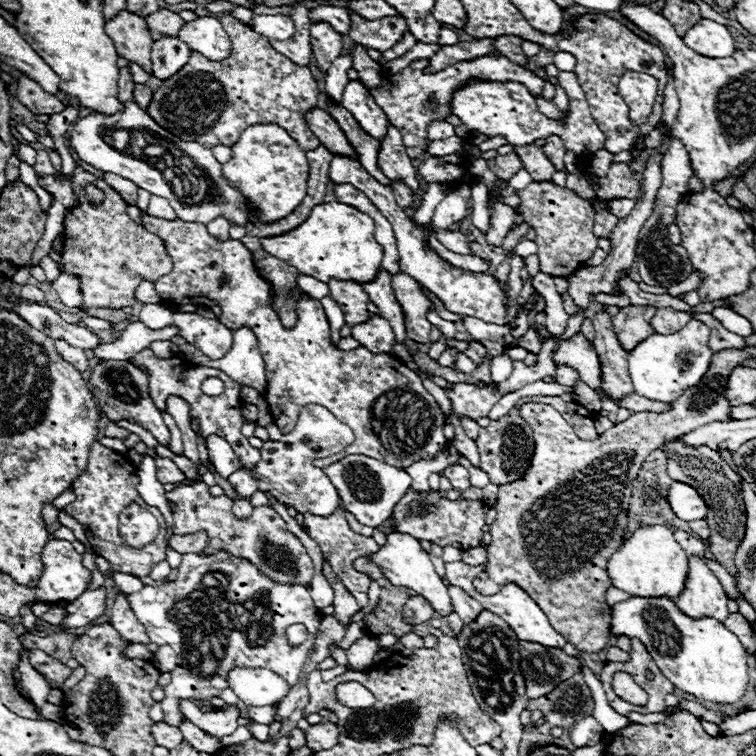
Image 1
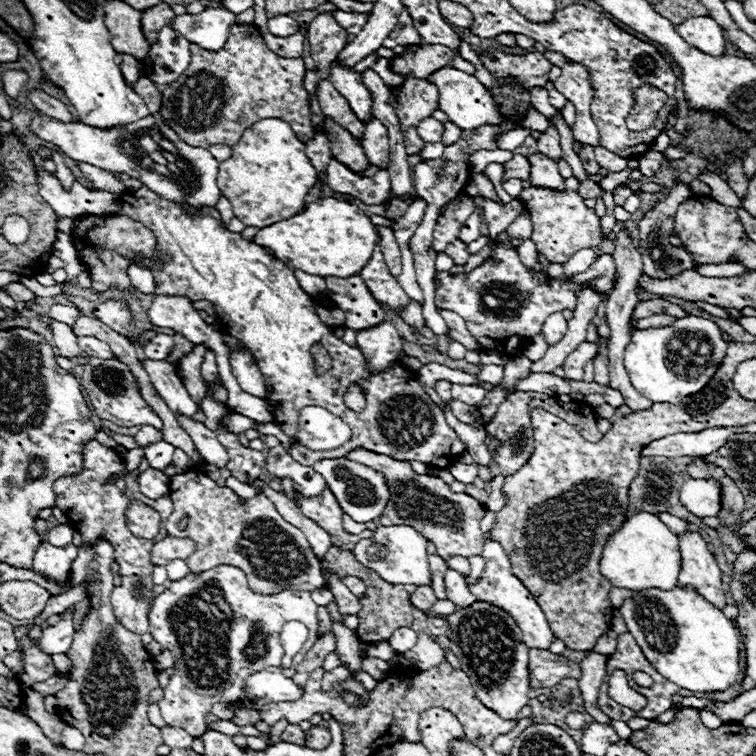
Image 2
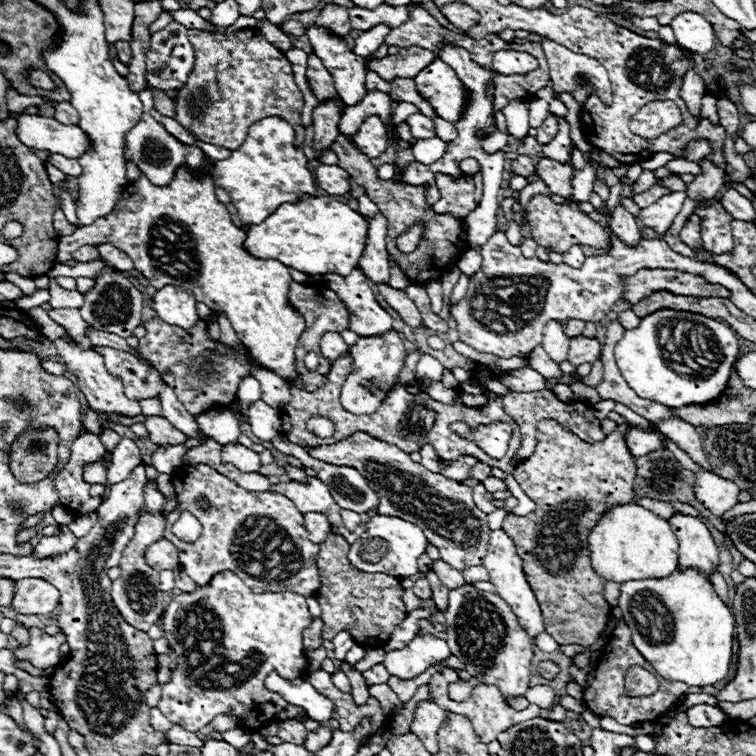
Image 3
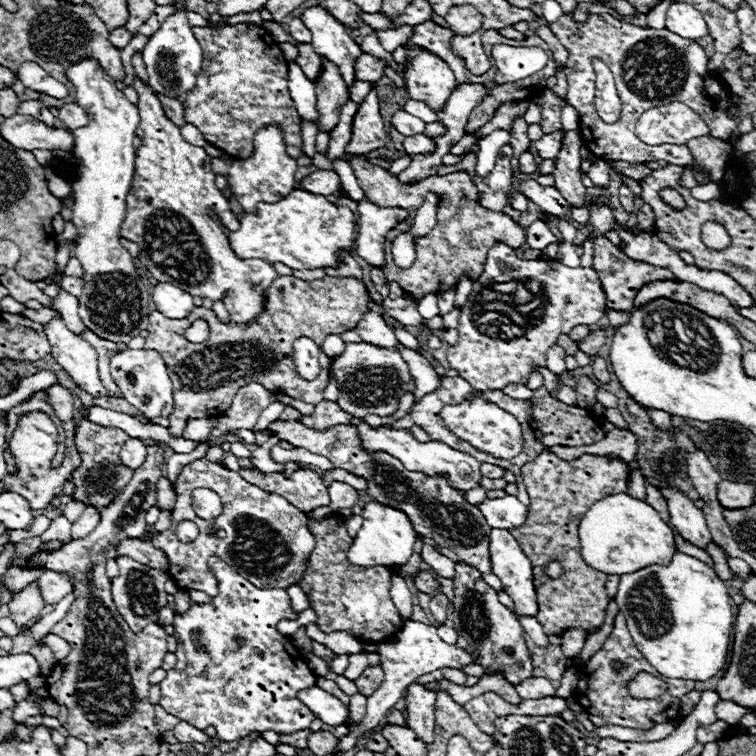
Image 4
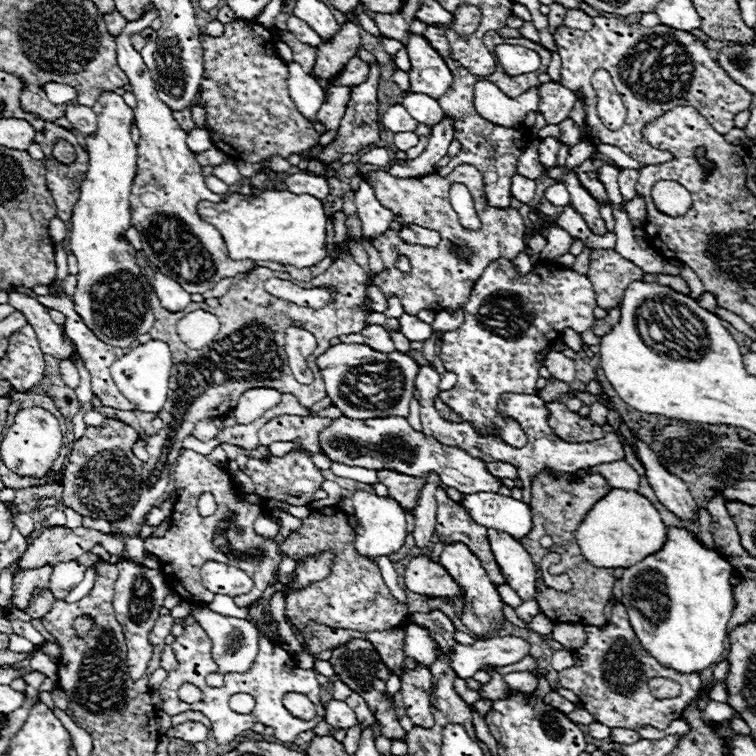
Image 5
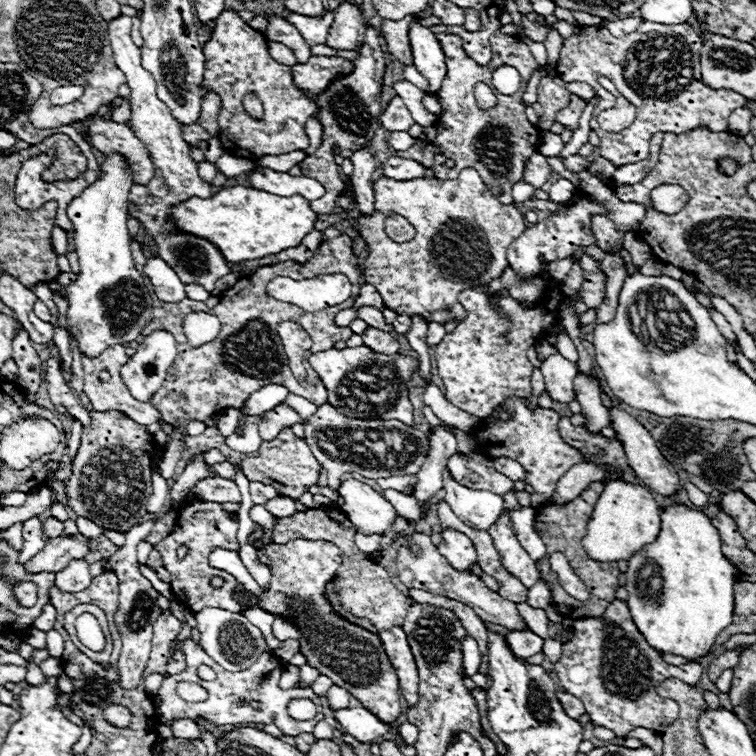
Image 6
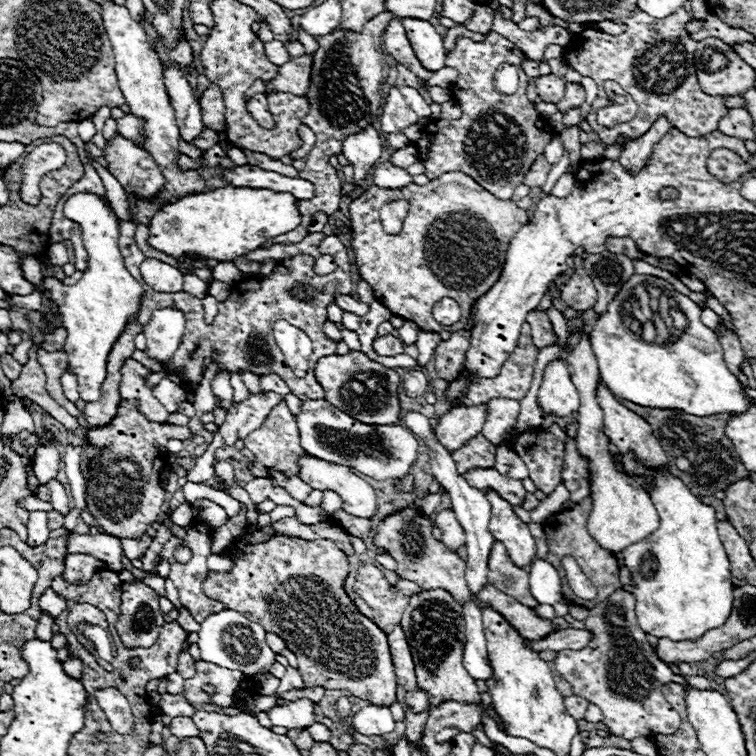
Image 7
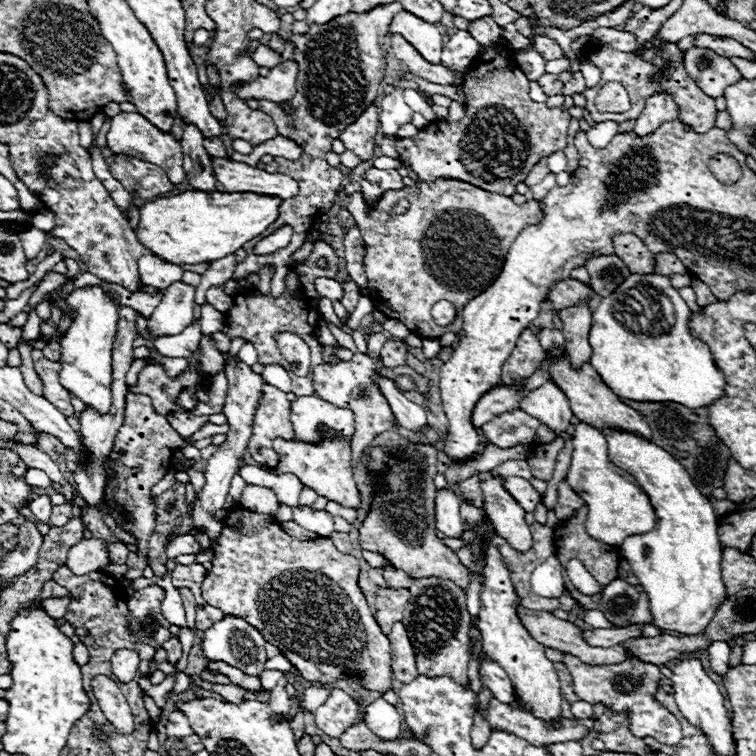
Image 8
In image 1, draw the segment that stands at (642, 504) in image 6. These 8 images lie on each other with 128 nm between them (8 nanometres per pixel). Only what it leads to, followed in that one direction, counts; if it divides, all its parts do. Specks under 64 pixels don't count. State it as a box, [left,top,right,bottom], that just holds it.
[608,524,688,598]

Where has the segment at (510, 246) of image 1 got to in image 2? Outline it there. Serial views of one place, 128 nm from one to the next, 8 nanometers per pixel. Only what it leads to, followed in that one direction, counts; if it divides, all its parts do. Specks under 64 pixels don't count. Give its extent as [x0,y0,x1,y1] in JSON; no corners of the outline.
[508,212,532,240]

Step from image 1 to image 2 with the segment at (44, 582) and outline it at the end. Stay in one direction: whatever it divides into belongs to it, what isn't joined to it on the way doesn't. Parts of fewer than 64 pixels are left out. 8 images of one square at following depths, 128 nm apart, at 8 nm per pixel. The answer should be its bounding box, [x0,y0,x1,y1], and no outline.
[32,540,78,584]

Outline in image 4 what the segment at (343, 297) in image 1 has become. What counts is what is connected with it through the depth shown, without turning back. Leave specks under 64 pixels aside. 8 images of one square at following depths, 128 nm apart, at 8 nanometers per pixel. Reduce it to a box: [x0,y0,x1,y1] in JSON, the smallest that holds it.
[326,250,398,348]

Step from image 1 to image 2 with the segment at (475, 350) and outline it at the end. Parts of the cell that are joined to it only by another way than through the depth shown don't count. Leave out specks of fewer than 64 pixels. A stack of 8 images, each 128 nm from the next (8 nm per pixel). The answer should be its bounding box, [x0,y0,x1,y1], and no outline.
[438,308,480,352]

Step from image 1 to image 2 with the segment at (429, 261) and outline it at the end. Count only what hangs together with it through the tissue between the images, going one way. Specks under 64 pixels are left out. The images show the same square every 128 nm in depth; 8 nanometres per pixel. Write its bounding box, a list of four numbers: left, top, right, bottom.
[324,160,616,354]

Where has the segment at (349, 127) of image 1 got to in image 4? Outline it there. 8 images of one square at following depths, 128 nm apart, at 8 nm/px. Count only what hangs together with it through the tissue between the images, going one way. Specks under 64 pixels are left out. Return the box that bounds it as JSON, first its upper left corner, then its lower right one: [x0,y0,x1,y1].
[296,44,322,82]

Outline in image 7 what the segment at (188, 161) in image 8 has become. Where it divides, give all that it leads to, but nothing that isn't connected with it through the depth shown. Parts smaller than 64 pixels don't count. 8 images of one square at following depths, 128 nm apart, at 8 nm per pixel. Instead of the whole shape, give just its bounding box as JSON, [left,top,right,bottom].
[164,68,204,144]

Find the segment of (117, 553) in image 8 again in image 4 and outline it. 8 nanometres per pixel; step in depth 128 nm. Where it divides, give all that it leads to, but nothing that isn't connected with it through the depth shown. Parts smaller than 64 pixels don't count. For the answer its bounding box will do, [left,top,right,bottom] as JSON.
[8,582,44,626]

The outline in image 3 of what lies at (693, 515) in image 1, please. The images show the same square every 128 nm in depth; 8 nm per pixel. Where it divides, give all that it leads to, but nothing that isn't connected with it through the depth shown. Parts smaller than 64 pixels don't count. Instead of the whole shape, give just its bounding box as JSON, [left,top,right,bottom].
[694,470,740,516]

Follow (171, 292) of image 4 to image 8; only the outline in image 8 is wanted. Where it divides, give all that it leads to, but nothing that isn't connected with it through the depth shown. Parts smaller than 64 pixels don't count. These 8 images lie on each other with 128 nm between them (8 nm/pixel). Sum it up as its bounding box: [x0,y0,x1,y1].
[138,254,182,290]

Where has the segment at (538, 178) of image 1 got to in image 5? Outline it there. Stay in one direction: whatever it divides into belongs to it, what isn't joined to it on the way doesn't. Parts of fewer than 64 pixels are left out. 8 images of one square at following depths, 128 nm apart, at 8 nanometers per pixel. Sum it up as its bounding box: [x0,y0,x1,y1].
[558,118,608,236]

